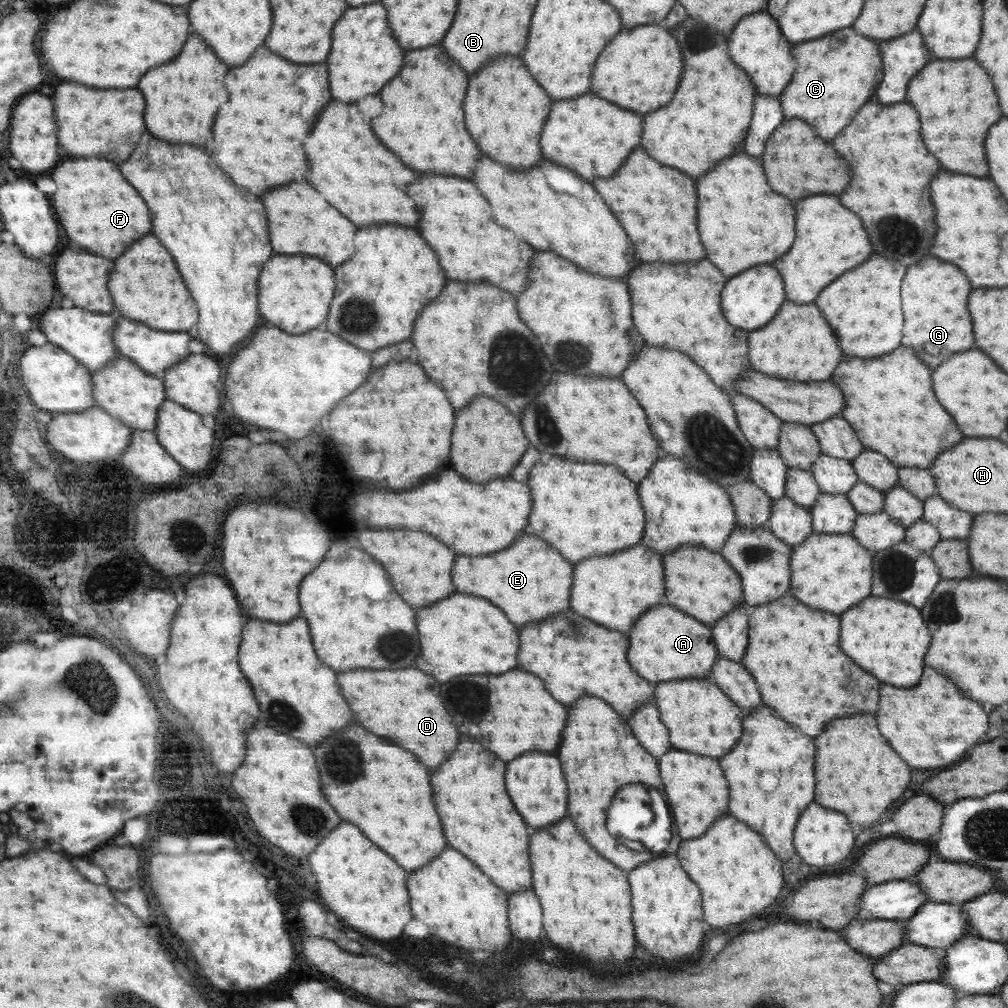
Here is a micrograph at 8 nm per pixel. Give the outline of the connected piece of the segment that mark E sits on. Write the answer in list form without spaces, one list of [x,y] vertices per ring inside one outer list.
[[[522,534],[514,546],[502,549],[498,554],[458,556],[453,580],[458,593],[490,598],[490,602],[502,606],[518,626],[524,626],[526,622],[542,620],[571,608],[573,569],[574,564],[544,540]]]

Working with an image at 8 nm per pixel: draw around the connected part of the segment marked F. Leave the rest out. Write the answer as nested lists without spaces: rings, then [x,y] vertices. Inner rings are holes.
[[[102,158],[68,160],[54,172],[54,180],[60,186],[54,196],[54,206],[62,224],[70,238],[74,238],[88,252],[106,258],[120,258],[130,248],[130,242],[152,230],[150,212],[144,200],[130,186],[118,164]]]

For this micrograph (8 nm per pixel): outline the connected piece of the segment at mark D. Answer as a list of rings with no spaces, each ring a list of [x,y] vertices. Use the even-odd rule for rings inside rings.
[[[416,668],[342,672],[342,690],[346,690],[346,698],[350,698],[360,726],[366,726],[372,734],[382,734],[388,742],[406,746],[406,750],[418,754],[430,770],[436,770],[448,760],[450,752],[458,746],[458,718],[454,718],[454,714],[450,714],[452,718],[448,716],[450,706],[446,706],[446,698],[440,698],[440,684]]]

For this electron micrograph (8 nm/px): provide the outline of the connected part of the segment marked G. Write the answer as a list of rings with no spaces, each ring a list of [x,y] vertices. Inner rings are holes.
[[[930,256],[910,266],[906,282],[902,282],[902,298],[906,298],[906,342],[902,346],[918,350],[918,358],[926,358],[934,368],[950,354],[968,350],[974,344],[972,320],[966,308],[970,292],[964,272],[948,262]]]

